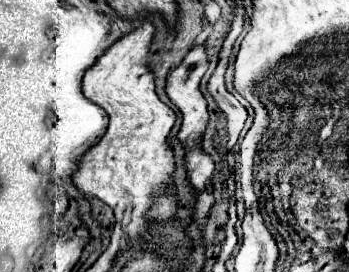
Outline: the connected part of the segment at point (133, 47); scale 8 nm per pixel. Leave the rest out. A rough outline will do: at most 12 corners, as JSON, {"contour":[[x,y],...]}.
{"contour":[[153,26],[83,78],[105,136],[73,182],[131,246],[177,222],[175,112],[147,68]]}

